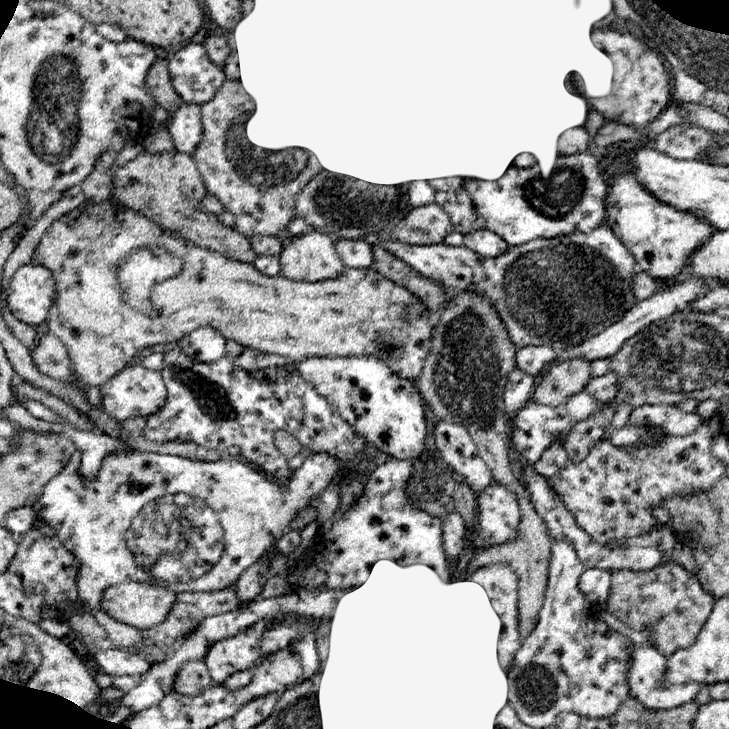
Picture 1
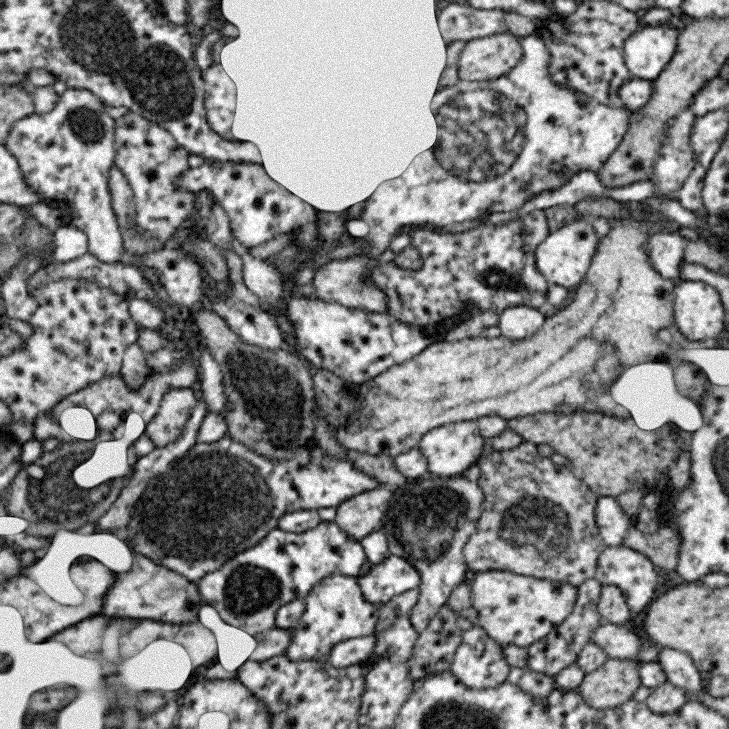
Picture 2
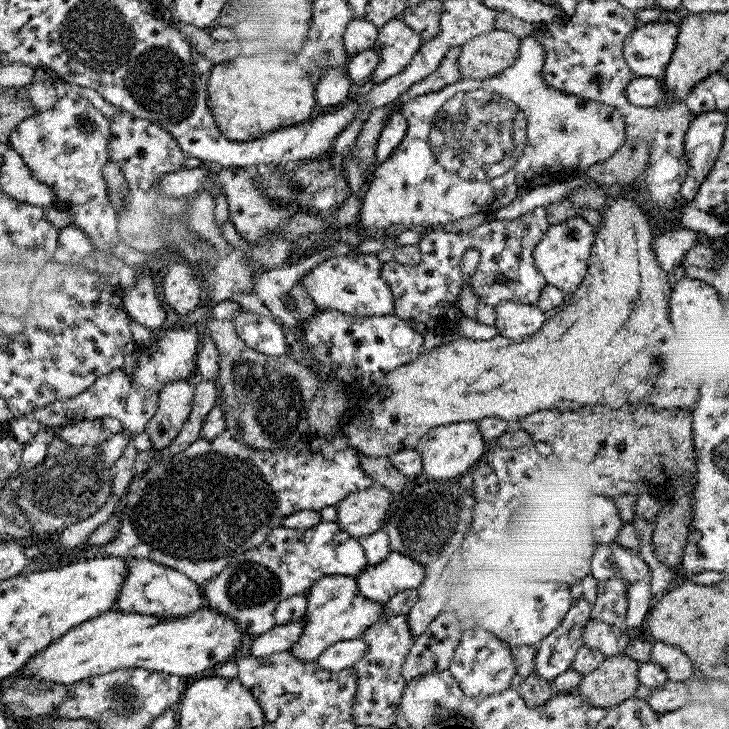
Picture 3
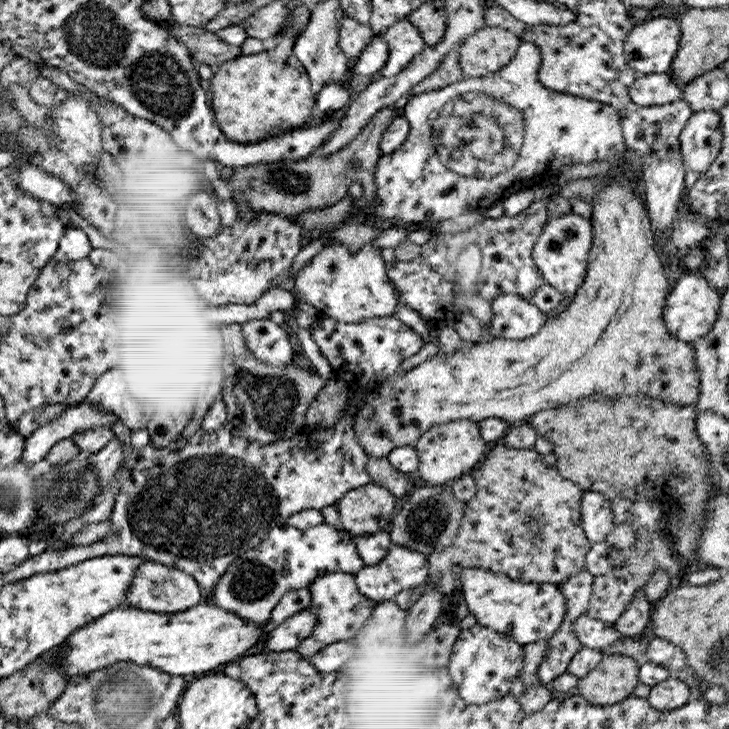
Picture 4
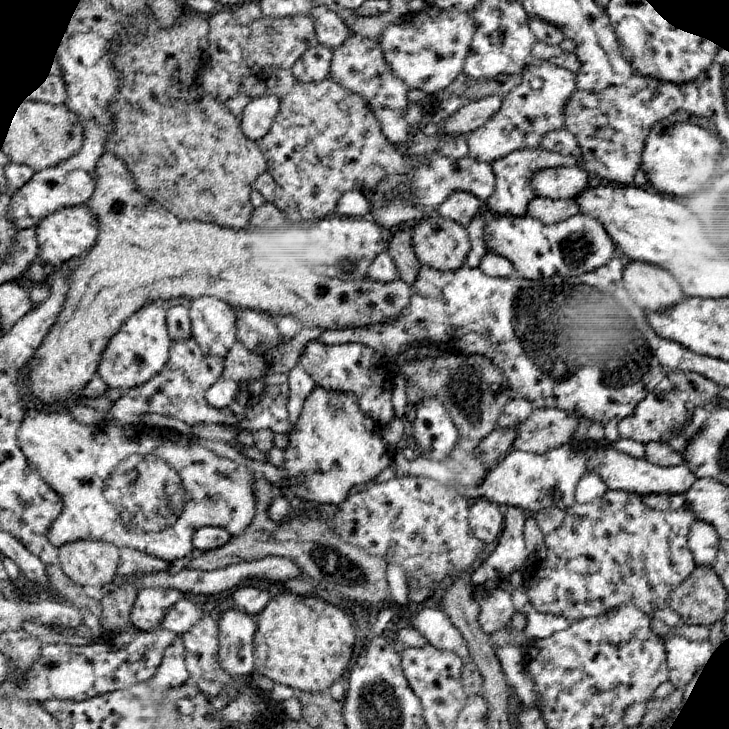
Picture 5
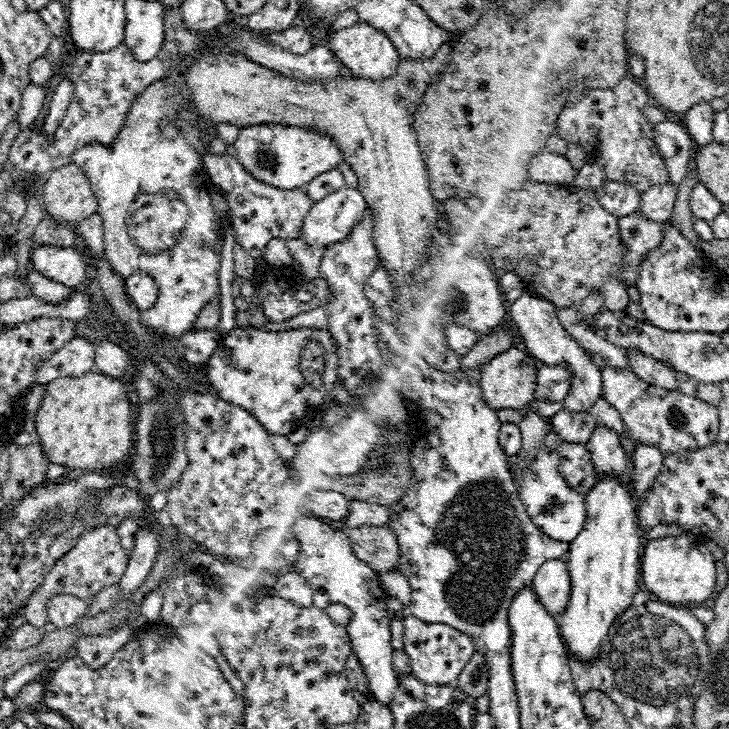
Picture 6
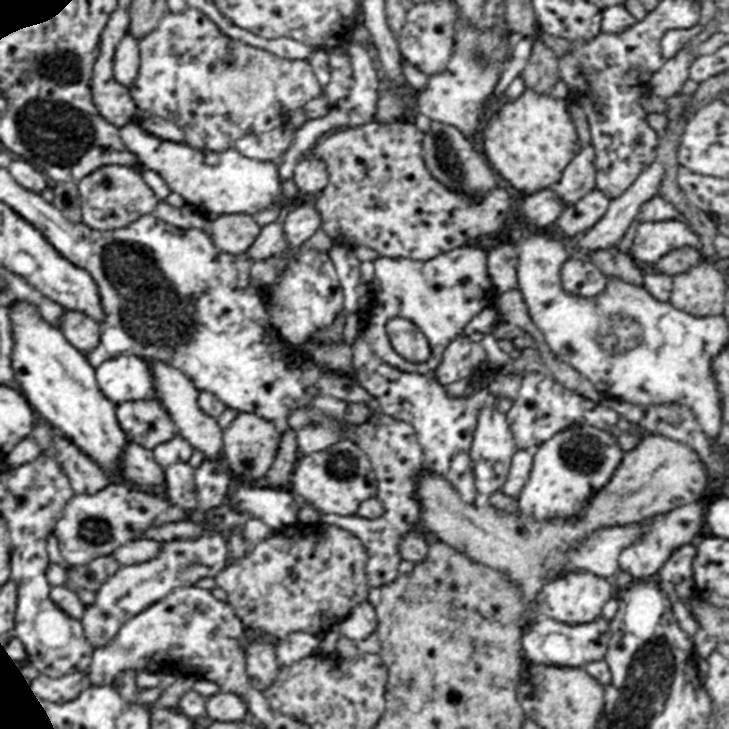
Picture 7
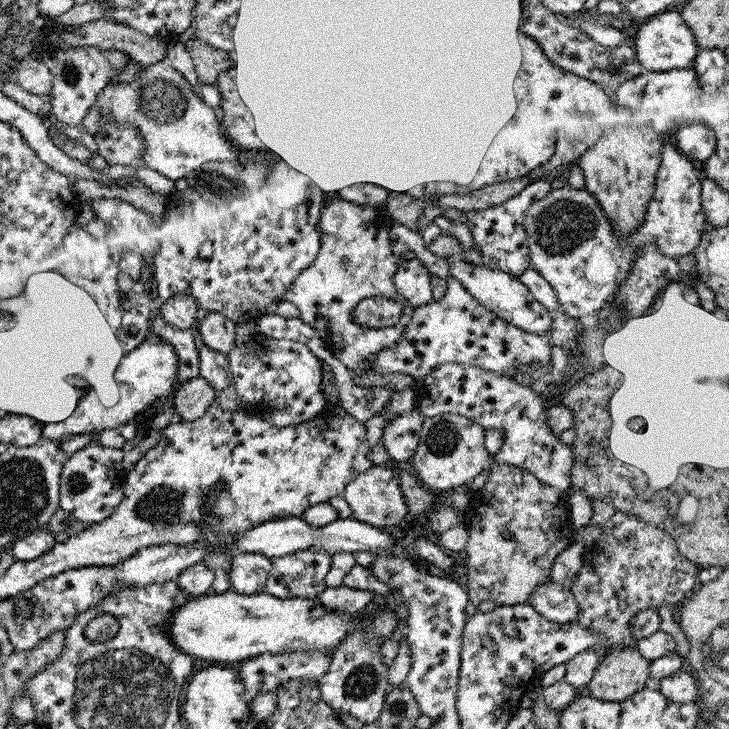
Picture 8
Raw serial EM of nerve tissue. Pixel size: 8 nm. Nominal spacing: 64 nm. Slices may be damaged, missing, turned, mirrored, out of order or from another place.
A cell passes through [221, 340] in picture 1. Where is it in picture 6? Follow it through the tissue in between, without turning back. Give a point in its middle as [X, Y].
[328, 221]

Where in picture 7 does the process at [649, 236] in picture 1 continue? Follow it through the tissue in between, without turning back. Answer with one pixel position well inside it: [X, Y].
[82, 331]

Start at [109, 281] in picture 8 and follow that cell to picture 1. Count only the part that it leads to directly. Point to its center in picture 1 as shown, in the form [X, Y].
[611, 494]

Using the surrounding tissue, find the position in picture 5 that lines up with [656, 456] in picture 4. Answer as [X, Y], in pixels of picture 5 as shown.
[172, 127]

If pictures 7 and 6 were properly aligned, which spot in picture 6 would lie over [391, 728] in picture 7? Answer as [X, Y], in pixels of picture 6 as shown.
[597, 76]

